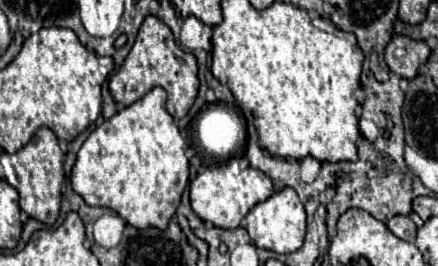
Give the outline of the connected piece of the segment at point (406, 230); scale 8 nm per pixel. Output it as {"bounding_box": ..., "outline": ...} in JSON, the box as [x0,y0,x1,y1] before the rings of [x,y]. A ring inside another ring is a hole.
{"bounding_box":[387,216,417,242],"outline":[[[393,216],[389,222],[387,222],[387,228],[401,240],[405,242],[415,242],[415,232],[417,232],[417,226],[415,222],[409,218],[409,216]]]}

